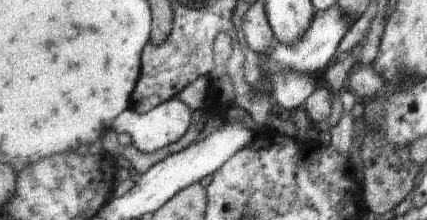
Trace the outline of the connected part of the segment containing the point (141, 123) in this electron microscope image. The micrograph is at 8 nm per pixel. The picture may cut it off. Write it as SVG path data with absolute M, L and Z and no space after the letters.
M175 96L170 98L170 100L166 100L166 102L162 102L162 104L158 104L146 114L126 109L121 115L117 116L117 122L114 123L114 131L130 134L132 145L137 150L144 153L152 153L172 144L172 142L180 140L186 134L186 130L190 126L190 120L192 120L192 110Z

